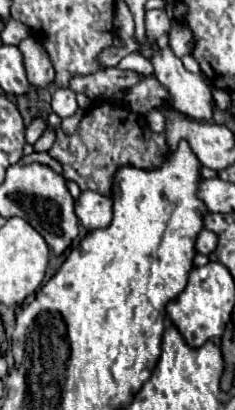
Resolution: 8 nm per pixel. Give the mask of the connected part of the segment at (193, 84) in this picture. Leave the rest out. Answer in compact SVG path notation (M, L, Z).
M168 46L166 48L158 48L158 54L152 58L152 64L156 68L158 82L170 92L172 106L178 112L186 114L192 120L212 120L212 114L214 114L214 106L212 106L212 84L210 84L210 80L206 80L206 76L188 72L182 66L180 58L176 58Z

